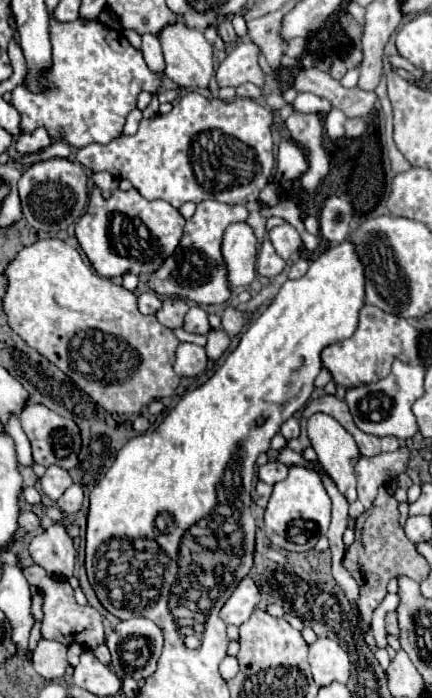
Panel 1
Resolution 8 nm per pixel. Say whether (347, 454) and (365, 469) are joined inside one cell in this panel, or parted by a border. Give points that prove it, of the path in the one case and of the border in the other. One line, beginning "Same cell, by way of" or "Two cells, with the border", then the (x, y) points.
Two cells, with the border (350, 504), (354, 503), (358, 497), (356, 490), (357, 478), (355, 475), (355, 465), (357, 465), (359, 459), (362, 456)

